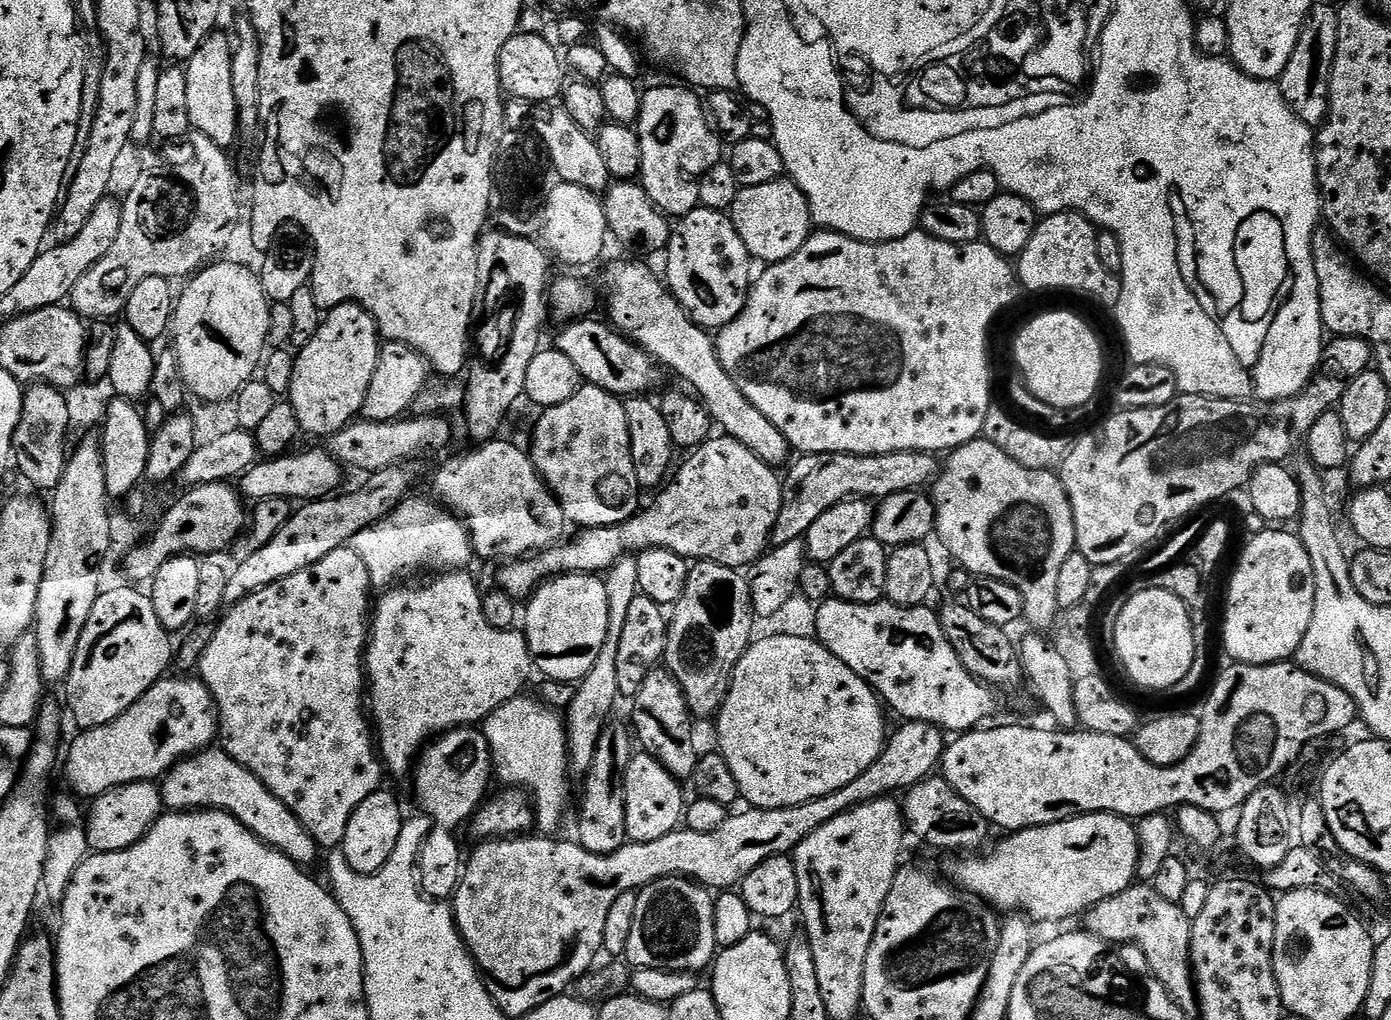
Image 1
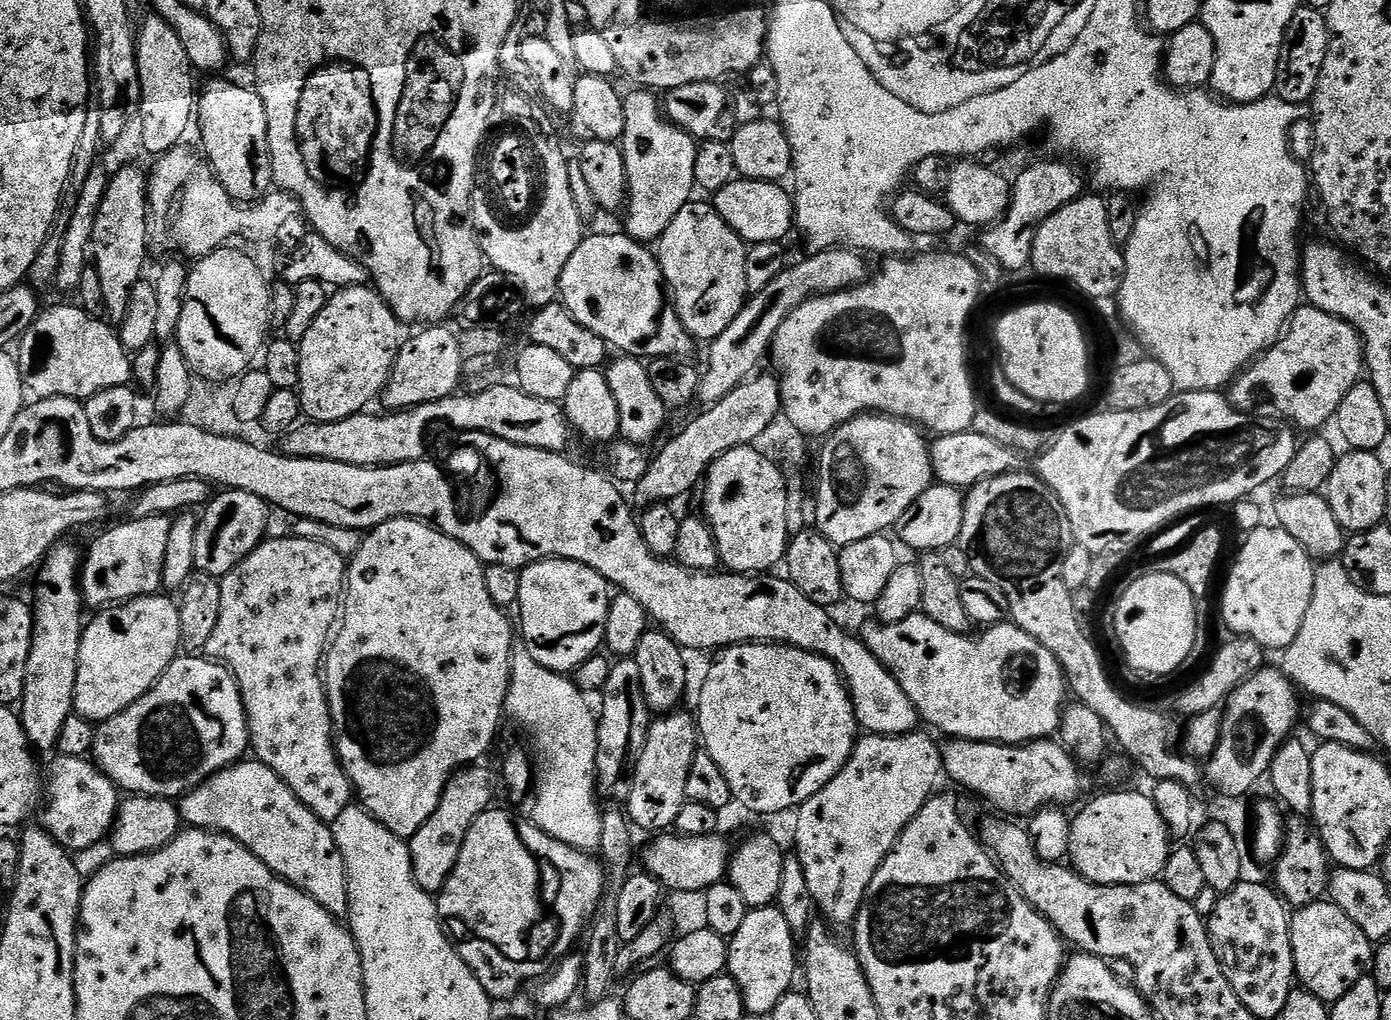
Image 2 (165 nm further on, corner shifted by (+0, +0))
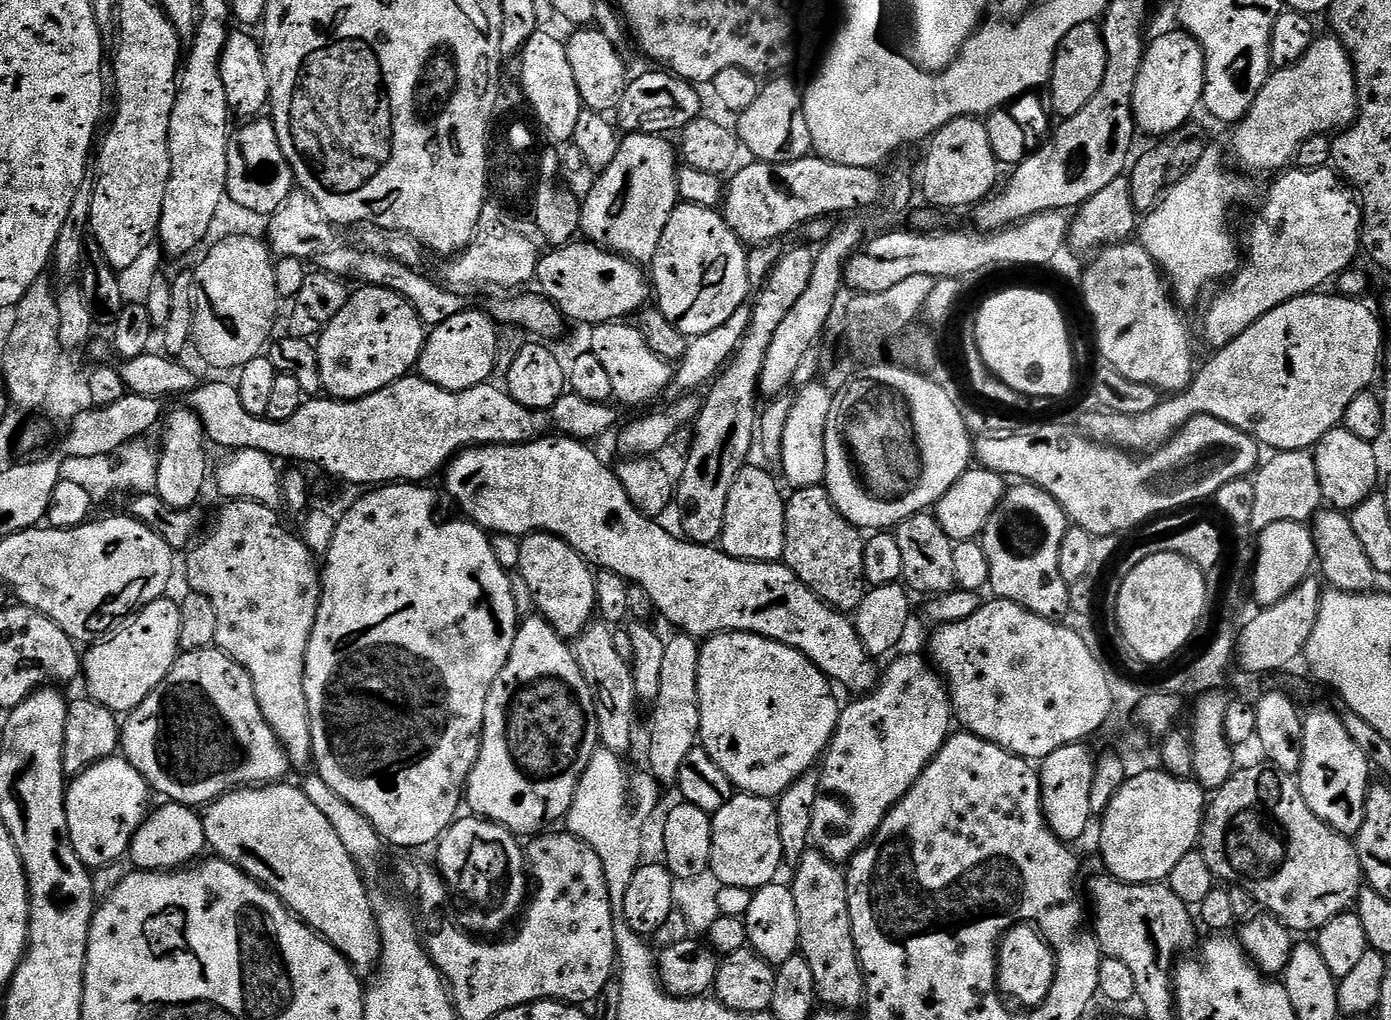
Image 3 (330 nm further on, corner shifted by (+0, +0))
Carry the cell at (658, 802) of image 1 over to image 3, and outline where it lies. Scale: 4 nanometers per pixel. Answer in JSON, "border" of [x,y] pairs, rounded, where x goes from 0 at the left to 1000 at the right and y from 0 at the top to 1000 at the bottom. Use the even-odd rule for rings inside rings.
{"border":[[[483,622],[480,624],[476,641],[476,661],[473,668],[473,684],[468,691],[469,698],[469,723],[466,725],[466,749],[467,759],[472,764],[472,769],[480,771],[485,770],[489,764],[490,747],[496,735],[502,731],[503,725],[503,689],[502,688],[502,645],[503,644],[504,628],[500,624]]]}

